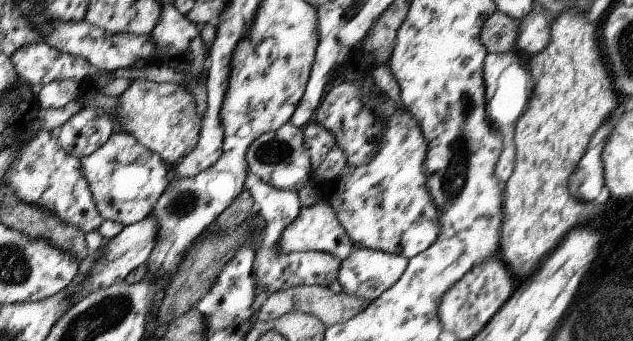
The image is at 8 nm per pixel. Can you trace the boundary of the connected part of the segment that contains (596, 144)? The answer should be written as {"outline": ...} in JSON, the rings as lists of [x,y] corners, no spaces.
{"outline":[[[611,116],[593,134],[585,155],[568,179],[568,190],[576,200],[593,204],[604,189],[604,167],[601,152],[617,117]]]}

